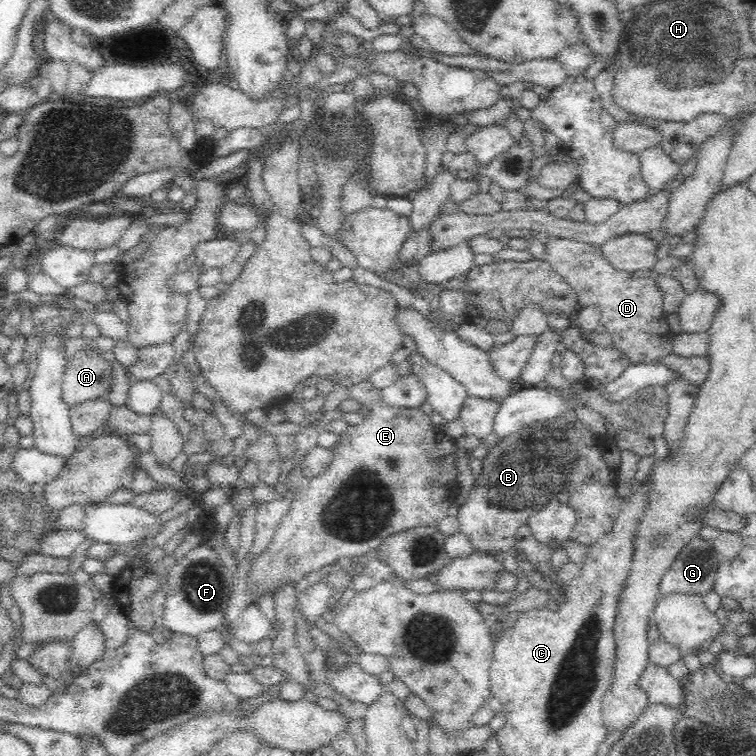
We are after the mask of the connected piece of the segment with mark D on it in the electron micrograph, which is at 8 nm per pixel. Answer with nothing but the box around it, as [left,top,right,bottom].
[546,236,672,363]

